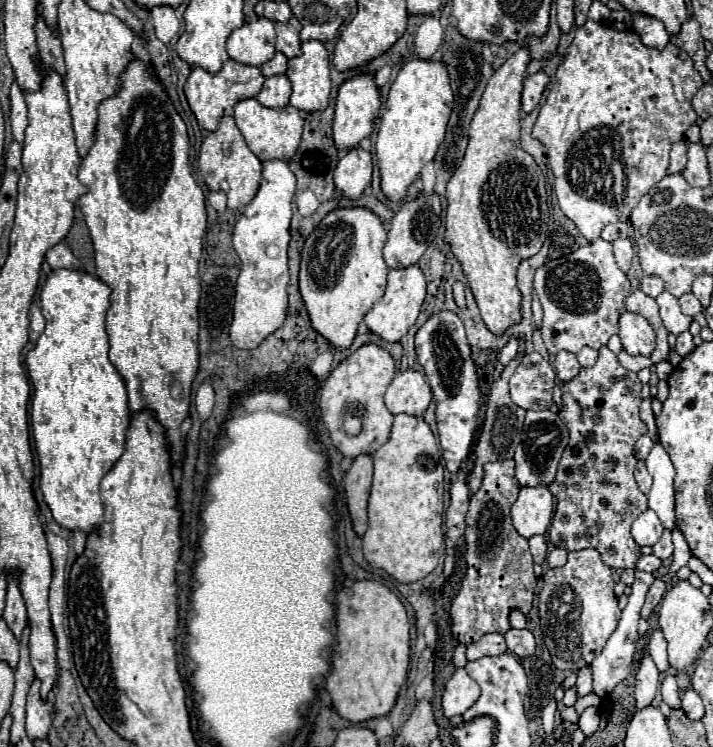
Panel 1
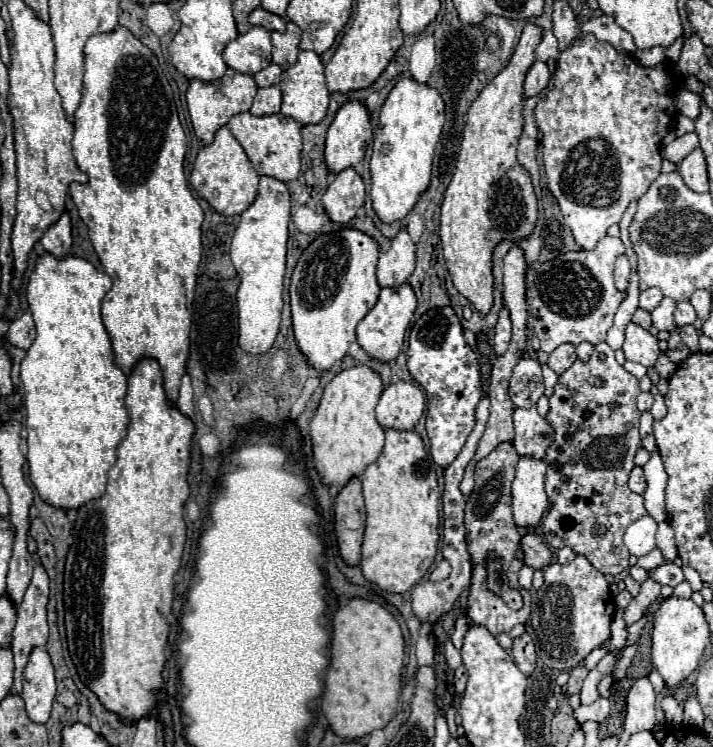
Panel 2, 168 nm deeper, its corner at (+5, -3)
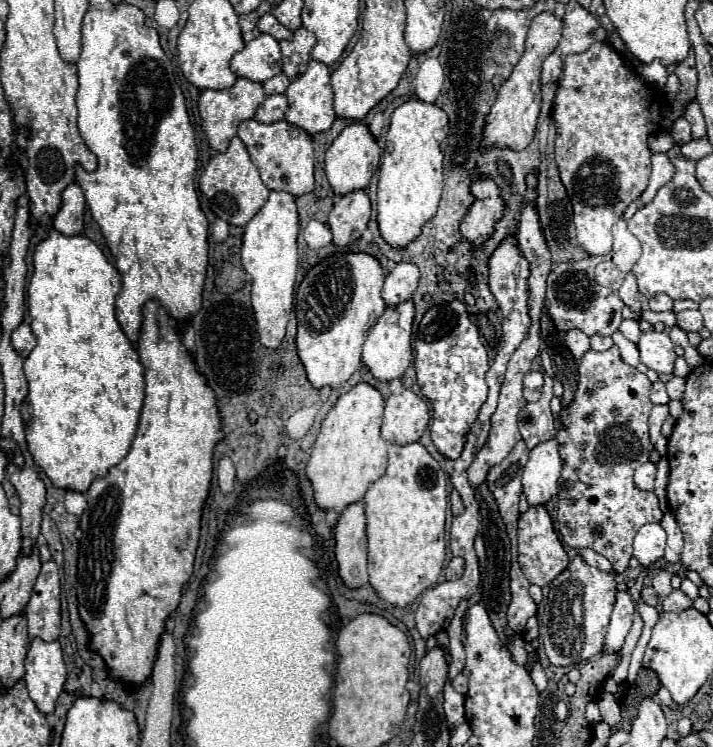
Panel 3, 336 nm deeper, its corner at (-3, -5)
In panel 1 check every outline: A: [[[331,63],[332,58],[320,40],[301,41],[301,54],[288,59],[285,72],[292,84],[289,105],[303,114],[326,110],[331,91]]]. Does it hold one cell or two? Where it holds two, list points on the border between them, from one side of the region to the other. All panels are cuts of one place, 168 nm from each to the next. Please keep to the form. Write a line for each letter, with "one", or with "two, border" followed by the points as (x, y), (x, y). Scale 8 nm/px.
A: one

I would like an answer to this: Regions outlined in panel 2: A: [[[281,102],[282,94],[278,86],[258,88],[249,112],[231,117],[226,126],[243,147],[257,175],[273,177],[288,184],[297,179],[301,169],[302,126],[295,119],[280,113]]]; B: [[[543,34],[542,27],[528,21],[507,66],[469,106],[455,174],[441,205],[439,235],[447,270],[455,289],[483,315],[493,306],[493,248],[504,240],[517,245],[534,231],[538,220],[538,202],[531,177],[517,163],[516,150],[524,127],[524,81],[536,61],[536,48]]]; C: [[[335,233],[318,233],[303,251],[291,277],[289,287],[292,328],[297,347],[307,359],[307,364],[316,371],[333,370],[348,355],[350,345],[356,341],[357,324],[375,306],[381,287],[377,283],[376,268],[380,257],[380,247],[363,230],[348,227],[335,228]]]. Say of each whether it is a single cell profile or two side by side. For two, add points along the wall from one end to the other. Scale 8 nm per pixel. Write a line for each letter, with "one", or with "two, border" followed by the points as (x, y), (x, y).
A: two, border (249, 112), (257, 116), (279, 112)
B: one
C: one

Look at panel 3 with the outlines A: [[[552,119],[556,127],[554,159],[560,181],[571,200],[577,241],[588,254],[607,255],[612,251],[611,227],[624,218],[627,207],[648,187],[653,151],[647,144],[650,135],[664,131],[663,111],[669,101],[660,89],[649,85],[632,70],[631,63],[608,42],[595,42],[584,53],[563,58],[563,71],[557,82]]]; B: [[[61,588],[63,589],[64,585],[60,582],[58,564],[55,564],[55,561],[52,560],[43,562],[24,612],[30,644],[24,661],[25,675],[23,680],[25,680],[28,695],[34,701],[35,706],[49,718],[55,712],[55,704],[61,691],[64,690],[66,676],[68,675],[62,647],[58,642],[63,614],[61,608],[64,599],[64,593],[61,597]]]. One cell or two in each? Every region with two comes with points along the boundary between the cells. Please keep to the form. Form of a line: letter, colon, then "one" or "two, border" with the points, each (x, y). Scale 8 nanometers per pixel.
A: one
B: two, border (57, 640), (48, 641), (37, 637), (30, 642)

